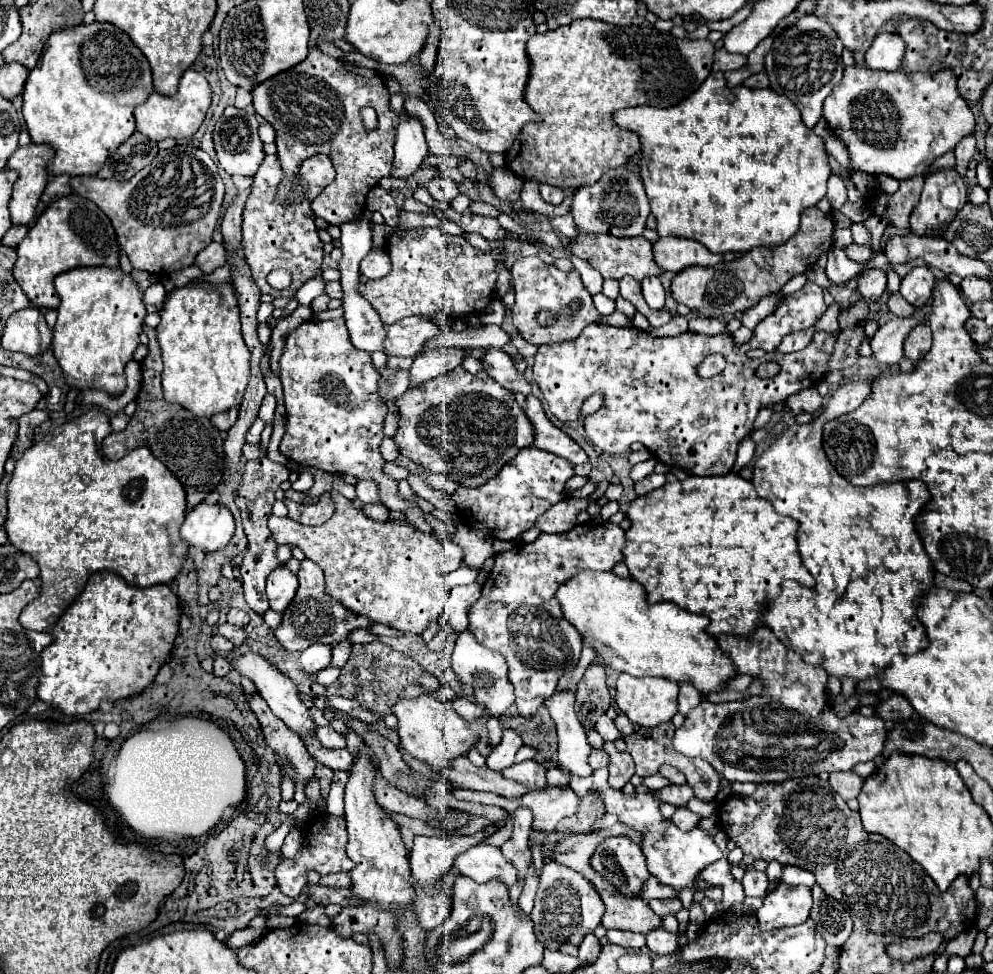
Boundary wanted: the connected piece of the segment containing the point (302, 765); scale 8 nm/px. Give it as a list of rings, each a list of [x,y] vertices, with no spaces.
[[[254,694],[248,702],[262,726],[266,744],[282,760],[282,764],[280,764],[282,772],[294,784],[308,784],[314,778],[316,762],[308,756],[304,742],[298,738],[296,732],[292,732],[280,718],[276,718],[272,714],[272,710],[266,706],[266,702],[262,698],[258,698],[258,694]]]

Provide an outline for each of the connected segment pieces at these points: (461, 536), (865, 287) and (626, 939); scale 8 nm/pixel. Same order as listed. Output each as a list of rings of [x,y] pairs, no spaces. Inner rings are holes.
[[[458,526],[454,536],[448,536],[448,540],[460,544],[464,548],[464,564],[470,568],[482,568],[484,562],[494,556],[494,544],[492,538],[486,536],[482,530],[474,530],[468,526]]]
[[[866,268],[858,278],[858,290],[864,298],[878,298],[886,290],[886,274],[880,268]]]
[[[608,930],[606,938],[624,948],[644,948],[646,946],[644,934],[636,934],[636,932],[628,932],[628,930]]]

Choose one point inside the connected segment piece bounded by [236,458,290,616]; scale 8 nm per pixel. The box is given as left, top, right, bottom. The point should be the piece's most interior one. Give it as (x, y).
(262, 477)

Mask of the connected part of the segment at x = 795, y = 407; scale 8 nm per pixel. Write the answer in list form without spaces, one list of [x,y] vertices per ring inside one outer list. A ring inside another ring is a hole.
[[[810,386],[810,390],[802,390],[786,398],[786,410],[790,410],[792,414],[800,414],[800,412],[814,414],[820,410],[820,406],[822,406],[822,396],[814,386]]]

